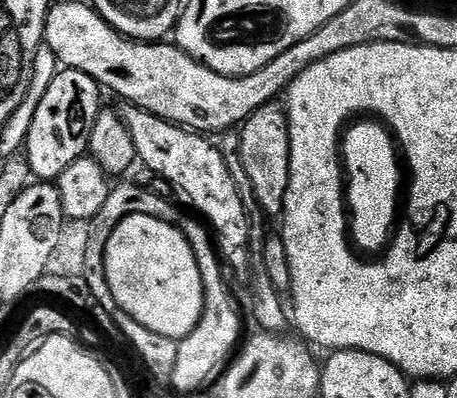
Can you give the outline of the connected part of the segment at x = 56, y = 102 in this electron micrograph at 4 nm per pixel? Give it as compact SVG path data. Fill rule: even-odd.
M65 68L58 70L51 84L48 85L44 100L36 110L36 116L32 119L31 130L27 134L24 145L24 157L35 179L57 180L64 172L64 168L68 168L68 164L72 164L89 151L92 128L100 113L98 94L100 95L100 87L96 80L92 80L92 76L84 76L84 72L79 70Z

